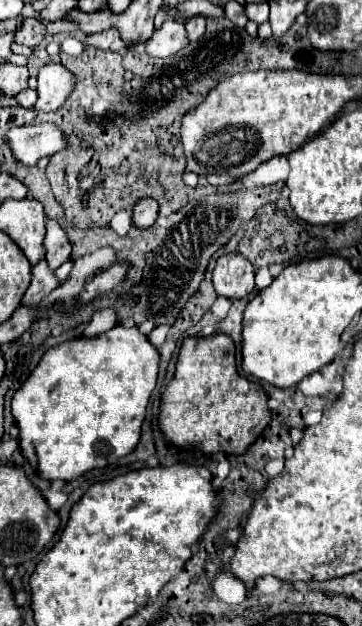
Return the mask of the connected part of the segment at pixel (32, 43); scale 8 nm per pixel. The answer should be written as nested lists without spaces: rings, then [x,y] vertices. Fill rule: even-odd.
[[[26,18],[22,28],[16,32],[16,42],[28,48],[36,48],[46,36],[46,26],[38,18]]]

